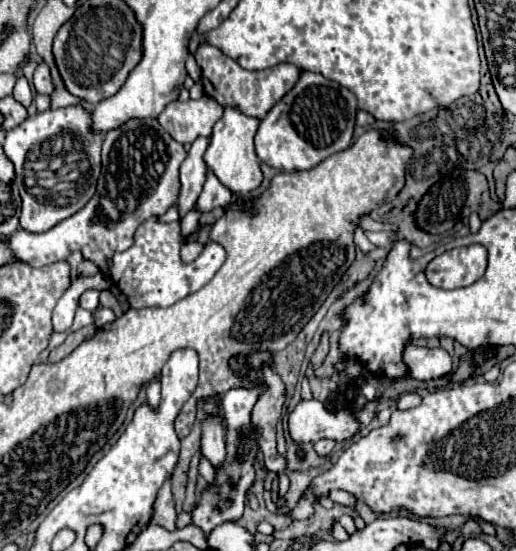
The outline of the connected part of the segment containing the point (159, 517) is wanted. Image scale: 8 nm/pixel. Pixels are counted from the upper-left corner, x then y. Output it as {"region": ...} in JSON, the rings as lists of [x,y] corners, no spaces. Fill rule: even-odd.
{"region":[[[170,481],[164,483],[164,487],[158,493],[158,499],[154,503],[154,517],[152,523],[168,529],[168,531],[176,531],[176,511],[174,511],[174,499],[172,499],[172,491],[170,491]]]}

